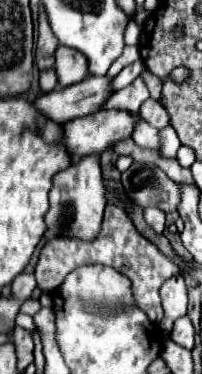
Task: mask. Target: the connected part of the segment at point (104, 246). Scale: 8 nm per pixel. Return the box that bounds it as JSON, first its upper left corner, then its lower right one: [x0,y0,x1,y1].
[36,204,178,324]

